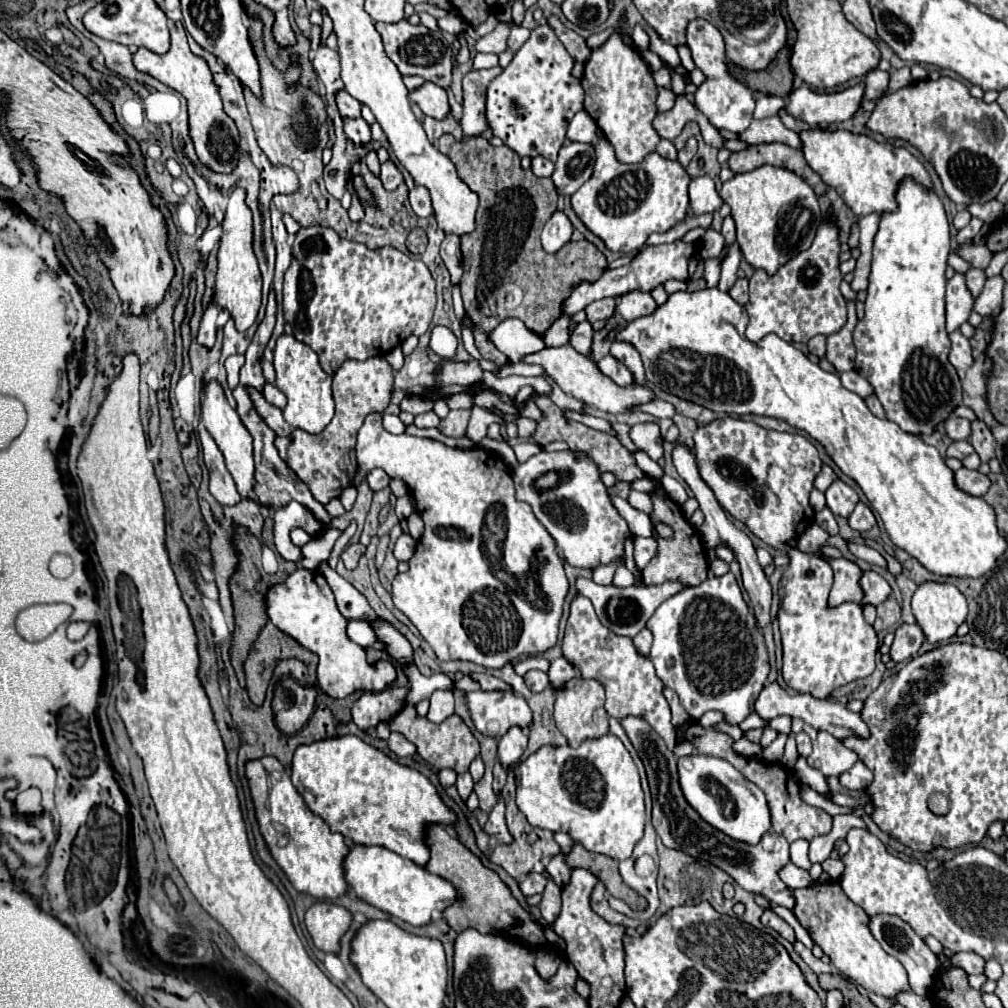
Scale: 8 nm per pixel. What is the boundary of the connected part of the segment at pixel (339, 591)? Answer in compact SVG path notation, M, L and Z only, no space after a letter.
M323 563L319 567L319 571L325 575L327 583L331 585L335 599L337 599L337 607L339 611L347 617L347 619L363 619L363 621L373 621L377 615L375 611L369 607L367 599L351 585L347 583L343 577L339 577L337 571L329 569L327 563Z

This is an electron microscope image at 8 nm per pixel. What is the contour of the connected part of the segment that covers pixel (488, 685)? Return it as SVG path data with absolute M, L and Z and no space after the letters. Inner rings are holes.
M469 673L469 677L473 681L477 681L481 685L483 691L495 691L495 689L511 689L509 685L505 685L503 681L499 681L497 677L489 675L489 673Z

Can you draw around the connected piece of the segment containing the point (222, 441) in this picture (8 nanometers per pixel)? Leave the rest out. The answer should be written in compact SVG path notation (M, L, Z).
M207 381L205 389L203 389L203 407L201 407L201 423L205 425L205 429L211 433L211 437L215 439L215 443L219 445L227 469L233 475L235 483L237 483L237 491L241 497L251 497L251 489L255 485L253 479L253 445L251 445L251 435L245 429L245 425L241 423L237 411L227 403L223 387L219 381Z

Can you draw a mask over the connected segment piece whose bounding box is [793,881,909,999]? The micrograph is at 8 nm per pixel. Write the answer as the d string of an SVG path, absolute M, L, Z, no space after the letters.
M817 881L809 887L795 889L793 895L795 895L795 907L793 907L795 917L845 977L889 999L895 999L897 991L909 991L907 973L903 965L899 963L899 959L885 953L879 941L871 937L871 929L869 929L871 917L843 893L837 881L827 881L827 883Z

